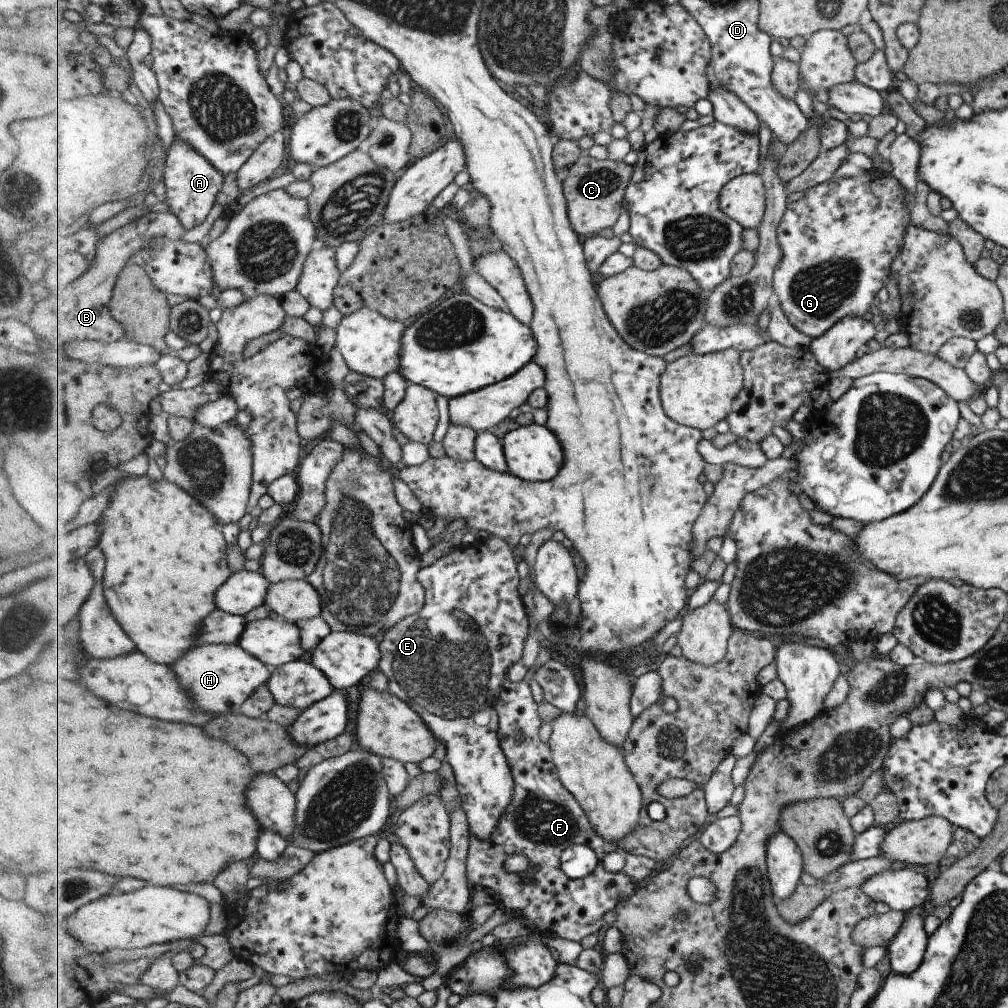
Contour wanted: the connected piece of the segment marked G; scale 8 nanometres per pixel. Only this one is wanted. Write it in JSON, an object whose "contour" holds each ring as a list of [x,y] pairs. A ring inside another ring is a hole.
{"contour":[[[873,168],[855,178],[832,176],[815,188],[809,187],[797,202],[786,205],[778,228],[783,258],[775,271],[773,286],[787,320],[797,330],[817,338],[845,316],[868,314],[871,300],[876,299],[877,290],[884,286],[891,262],[903,246],[905,226],[909,222],[903,188],[893,176]]]}

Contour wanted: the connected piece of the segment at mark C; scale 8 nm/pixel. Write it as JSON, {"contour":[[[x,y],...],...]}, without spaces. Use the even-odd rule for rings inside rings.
{"contour":[[[587,154],[579,158],[579,162],[569,170],[567,178],[563,181],[571,226],[579,236],[594,237],[601,234],[605,228],[616,229],[615,224],[621,216],[621,207],[631,178],[633,165],[624,161],[609,158],[597,160]]]}

